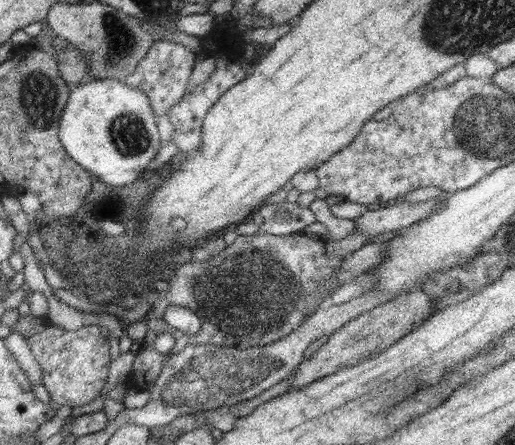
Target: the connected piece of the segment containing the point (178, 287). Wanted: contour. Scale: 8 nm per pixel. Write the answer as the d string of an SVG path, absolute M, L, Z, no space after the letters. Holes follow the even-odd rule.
M225 230L222 232L222 240L224 241L224 244L226 244L226 247L224 247L224 249L222 249L222 251L220 251L220 253L216 253L216 255L212 255L212 257L208 257L208 259L204 259L204 261L198 261L198 259L192 259L182 265L180 265L179 267L176 267L173 271L173 275L171 277L169 277L168 283L170 283L170 287L168 287L168 289L166 289L166 291L164 291L164 293L162 293L162 295L160 295L160 299L158 299L158 301L152 301L149 303L150 307L149 309L146 311L146 313L142 316L142 319L138 319L139 320L145 320L145 323L147 322L147 330L144 334L143 340L142 340L142 345L139 348L138 352L136 353L136 355L134 356L134 361L132 362L132 371L131 371L131 375L128 378L128 381L132 382L133 385L133 389L138 389L140 391L142 390L147 390L149 391L152 388L152 385L154 384L155 378L160 374L160 369L162 369L162 363L164 363L164 360L167 359L167 355L164 353L159 353L156 349L155 349L155 345L154 345L154 339L156 337L156 335L160 335L160 333L165 333L165 332L169 332L173 335L174 337L174 344L173 347L171 349L171 353L178 353L182 348L185 348L186 345L206 345L206 343L208 344L212 344L212 345L216 345L216 346L226 346L226 347L232 347L232 348L236 348L237 350L240 349L244 349L246 347L252 347L252 346L258 346L258 345L266 345L266 343L270 343L272 341L276 341L277 339L280 339L280 337L284 337L285 335L288 335L288 333L290 333L290 331L296 329L296 327L298 327L298 325L300 325L300 322L303 322L306 318L306 315L310 315L310 311L312 311L312 309L314 309L314 307L316 307L316 287L318 287L318 285L320 285L320 283L322 283L322 281L330 281L330 279L332 279L332 275L334 275L334 273L336 273L336 271L338 271L338 265L340 265L340 261L342 261L343 257L342 256L338 256L338 257L334 257L334 256L326 256L326 248L325 248L325 242L322 240L319 240L318 238L311 238L311 237L306 237L306 234L301 233L301 232L294 232L292 234L286 234L286 235L268 235L268 233L264 233L264 232L260 232L259 230L254 232L251 235L237 235L234 231L229 231L229 230ZM168 305L180 305L180 307L186 307L188 309L190 309L190 311L192 311L192 313L195 313L199 318L200 318L200 329L198 329L198 333L194 333L194 335L188 335L188 333L177 333L176 331L172 331L172 329L170 327L168 327L162 317L163 317L163 311L166 309L166 307L168 307Z

